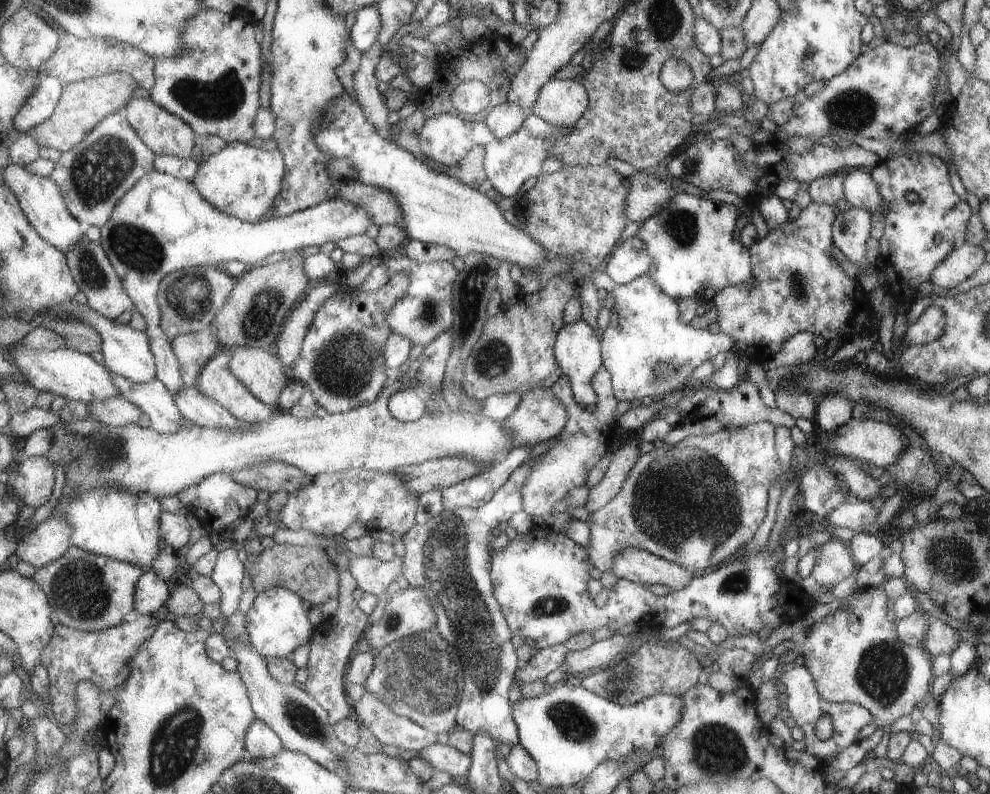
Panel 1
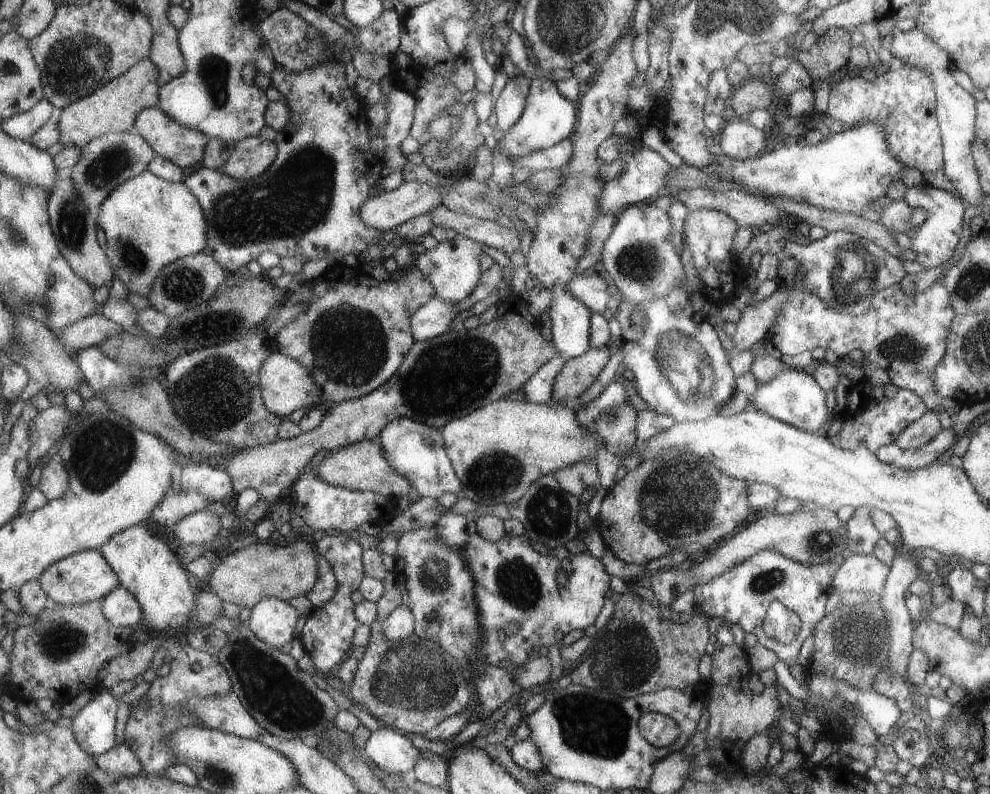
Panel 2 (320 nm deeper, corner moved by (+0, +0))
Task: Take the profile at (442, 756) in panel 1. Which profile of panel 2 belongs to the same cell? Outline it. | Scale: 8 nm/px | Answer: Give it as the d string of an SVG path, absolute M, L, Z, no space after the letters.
M388 725L371 732L365 752L375 765L390 773L408 774L413 770L419 750L411 744L408 735Z

